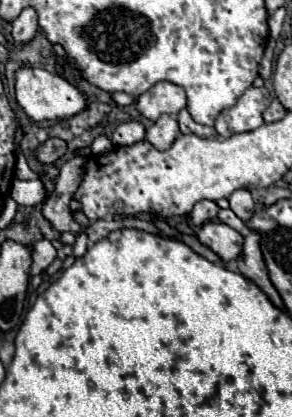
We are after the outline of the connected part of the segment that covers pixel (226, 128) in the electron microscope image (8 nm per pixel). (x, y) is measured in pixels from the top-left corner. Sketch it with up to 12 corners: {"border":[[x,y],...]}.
{"border":[[264,86],[248,88],[232,108],[216,118],[228,138],[264,124],[272,102]]}

